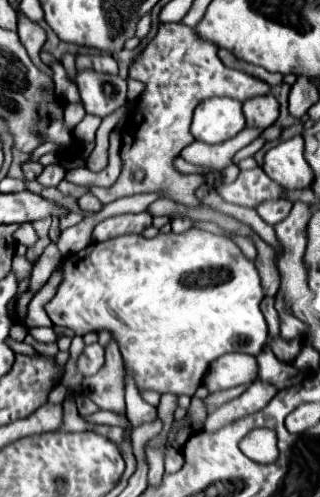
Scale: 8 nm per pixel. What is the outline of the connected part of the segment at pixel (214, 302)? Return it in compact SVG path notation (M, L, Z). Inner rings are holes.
M191 228L185 234L157 234L151 240L141 234L125 234L107 242L93 242L85 250L65 256L61 270L61 284L55 296L45 304L47 316L55 326L71 328L75 334L87 334L89 324L93 324L95 332L109 330L139 390L193 396L209 364L227 352L257 356L268 346L279 360L291 362L303 345L301 338L285 340L280 335L270 336L267 320L259 308L265 292L253 262L247 260L231 240L201 228ZM199 272L201 290L195 286L195 280L191 280Z

